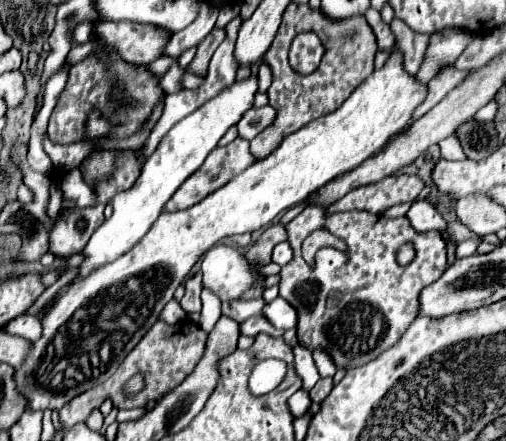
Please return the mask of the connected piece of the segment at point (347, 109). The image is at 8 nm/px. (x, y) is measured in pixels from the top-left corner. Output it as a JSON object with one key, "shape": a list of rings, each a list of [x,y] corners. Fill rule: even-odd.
{"shape":[[[393,44],[383,68],[375,70],[365,82],[361,82],[335,112],[321,116],[311,124],[299,128],[297,132],[285,136],[271,156],[257,160],[249,170],[235,176],[231,182],[209,194],[199,204],[187,210],[163,212],[151,226],[151,232],[145,234],[139,244],[135,244],[127,254],[119,256],[117,260],[97,268],[85,280],[73,284],[73,288],[69,288],[69,292],[65,292],[65,296],[61,296],[61,300],[57,300],[57,304],[49,308],[49,312],[45,312],[45,316],[41,318],[43,336],[33,342],[25,364],[17,370],[17,384],[21,384],[21,392],[25,392],[31,410],[59,410],[73,396],[105,382],[117,370],[121,360],[131,352],[131,348],[157,322],[165,304],[173,300],[177,286],[183,284],[195,262],[211,246],[215,246],[225,236],[253,232],[267,226],[279,212],[303,202],[307,194],[315,192],[325,182],[361,164],[411,120],[415,108],[425,100],[425,96],[427,84],[423,84],[415,74],[409,74],[405,70],[403,52],[397,48],[397,44]]]}

